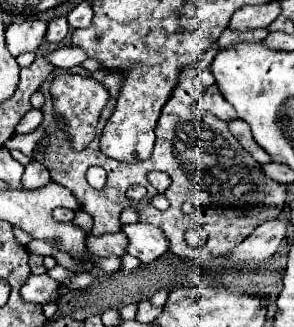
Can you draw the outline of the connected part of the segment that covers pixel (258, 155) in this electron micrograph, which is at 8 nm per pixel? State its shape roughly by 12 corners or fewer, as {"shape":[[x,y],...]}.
{"shape":[[246,121],[230,123],[232,135],[258,161],[270,163],[270,155],[254,141]]}

